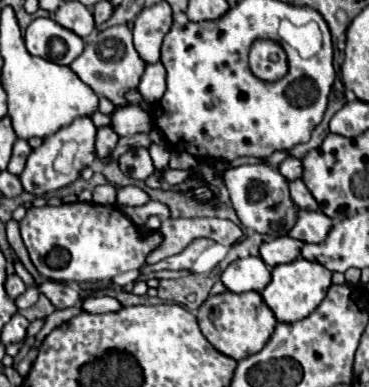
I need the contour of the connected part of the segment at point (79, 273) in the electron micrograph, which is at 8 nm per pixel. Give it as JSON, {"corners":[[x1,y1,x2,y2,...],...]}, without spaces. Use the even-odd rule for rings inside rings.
{"corners":[[61,204,61,206,45,206,45,208,29,208,21,224,21,236,31,256,33,266,43,278,51,278,55,282,99,282,113,280,117,274,139,270,145,264,145,258,157,250,163,242,163,234,159,230,143,234,139,226,119,208,113,206,95,206,95,204]]}

